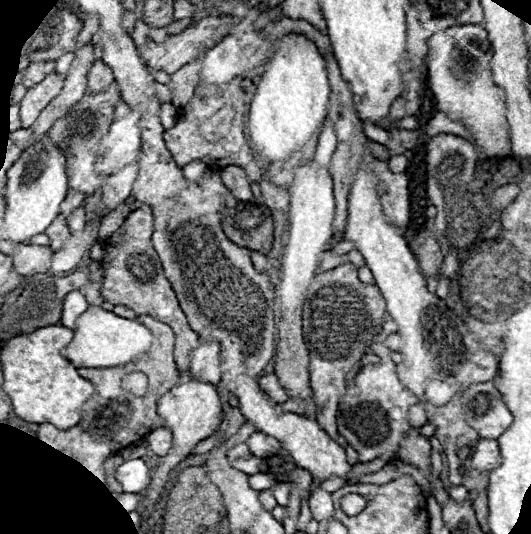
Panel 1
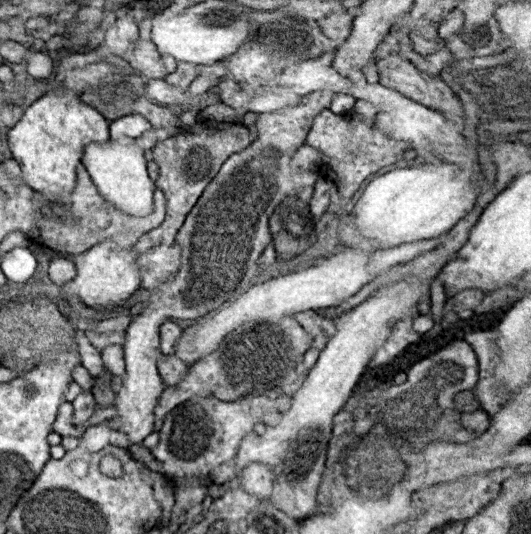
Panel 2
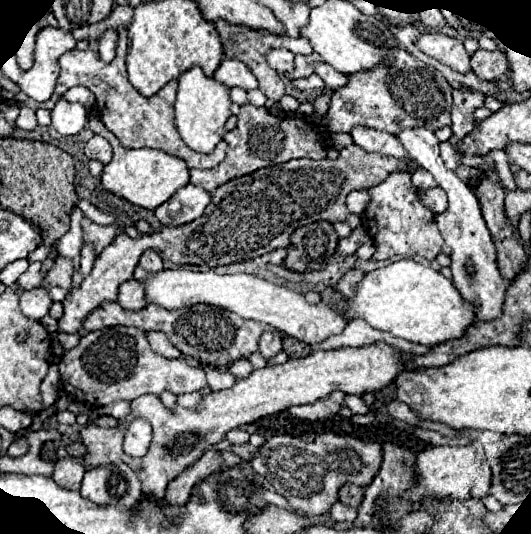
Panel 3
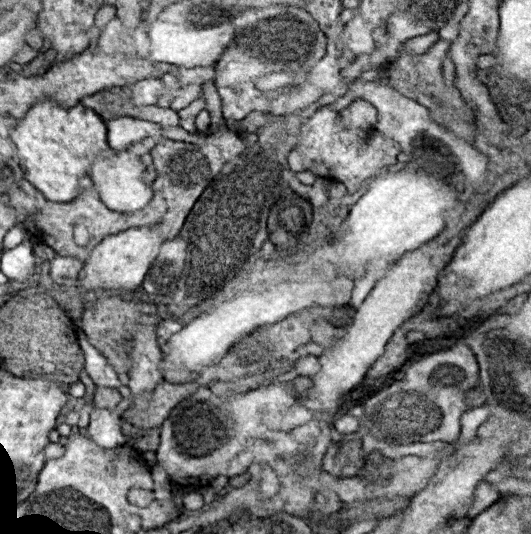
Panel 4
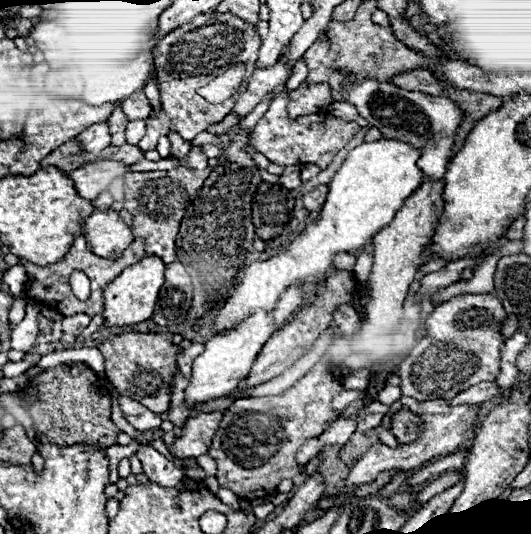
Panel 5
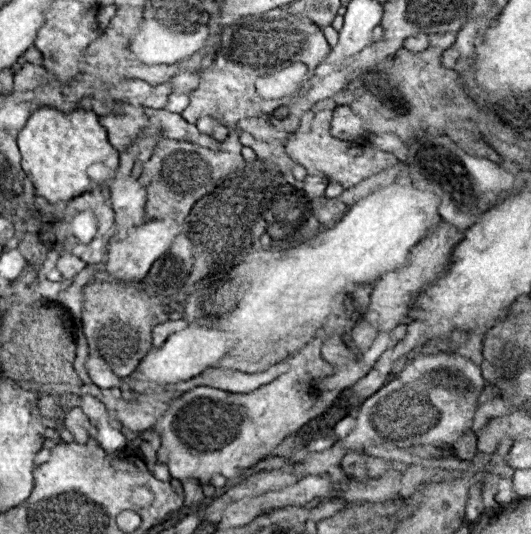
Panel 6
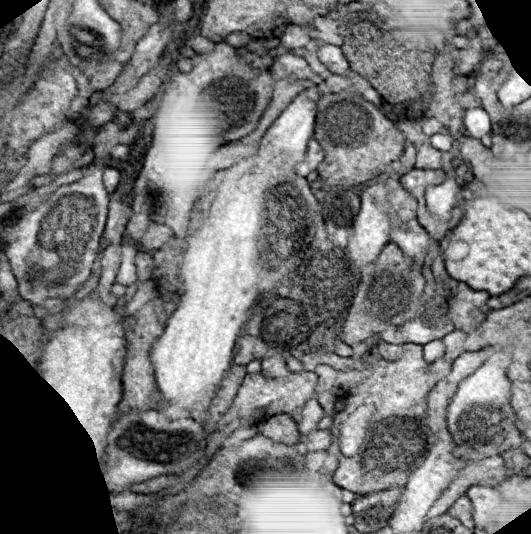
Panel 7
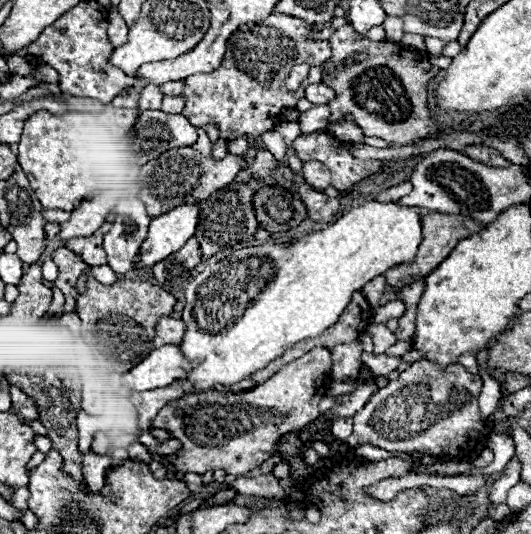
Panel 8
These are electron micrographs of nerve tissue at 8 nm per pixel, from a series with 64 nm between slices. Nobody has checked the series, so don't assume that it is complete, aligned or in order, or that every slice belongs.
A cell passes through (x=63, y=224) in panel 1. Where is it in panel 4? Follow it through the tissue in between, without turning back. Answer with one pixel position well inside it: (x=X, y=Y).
(x=172, y=82)

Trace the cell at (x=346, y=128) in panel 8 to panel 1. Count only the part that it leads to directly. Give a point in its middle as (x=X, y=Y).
(x=186, y=80)

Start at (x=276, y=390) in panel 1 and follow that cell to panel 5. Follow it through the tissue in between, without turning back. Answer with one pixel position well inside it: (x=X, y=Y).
(x=187, y=356)

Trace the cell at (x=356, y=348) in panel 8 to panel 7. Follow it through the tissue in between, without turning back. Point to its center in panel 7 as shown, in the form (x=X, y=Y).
(x=157, y=235)

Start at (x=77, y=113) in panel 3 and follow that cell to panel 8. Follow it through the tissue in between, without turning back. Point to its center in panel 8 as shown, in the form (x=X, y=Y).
(x=10, y=269)

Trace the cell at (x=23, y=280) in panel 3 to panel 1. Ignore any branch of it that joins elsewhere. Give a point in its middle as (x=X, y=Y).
(x=281, y=490)

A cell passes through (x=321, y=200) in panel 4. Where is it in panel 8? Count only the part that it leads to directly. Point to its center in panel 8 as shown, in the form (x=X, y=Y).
(x=318, y=175)

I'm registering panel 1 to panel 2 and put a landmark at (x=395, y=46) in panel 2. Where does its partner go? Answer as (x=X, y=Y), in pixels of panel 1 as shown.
(x=147, y=40)

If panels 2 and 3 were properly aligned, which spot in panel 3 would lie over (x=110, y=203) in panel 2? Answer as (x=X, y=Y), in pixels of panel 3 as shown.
(x=178, y=123)

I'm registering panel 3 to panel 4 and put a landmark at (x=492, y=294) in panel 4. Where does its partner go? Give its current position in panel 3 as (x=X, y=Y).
(x=432, y=423)

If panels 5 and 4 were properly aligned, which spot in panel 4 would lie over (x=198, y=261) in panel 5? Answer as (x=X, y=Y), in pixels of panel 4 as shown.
(x=203, y=242)

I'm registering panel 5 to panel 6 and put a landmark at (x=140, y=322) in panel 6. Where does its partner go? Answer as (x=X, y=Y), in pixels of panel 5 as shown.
(x=162, y=356)

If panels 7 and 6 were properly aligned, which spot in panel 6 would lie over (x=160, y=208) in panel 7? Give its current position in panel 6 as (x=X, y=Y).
(x=319, y=376)

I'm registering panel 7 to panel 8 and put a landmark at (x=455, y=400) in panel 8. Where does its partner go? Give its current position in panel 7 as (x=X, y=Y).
(x=34, y=265)

